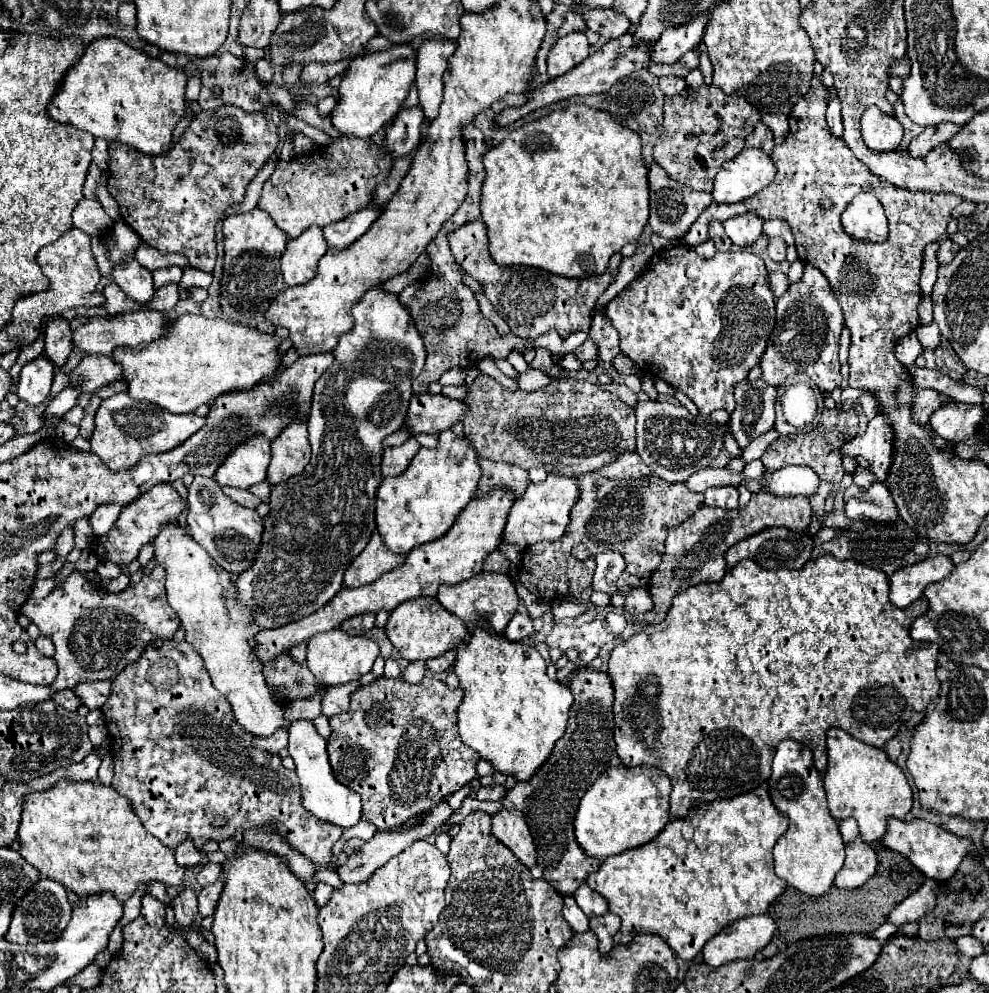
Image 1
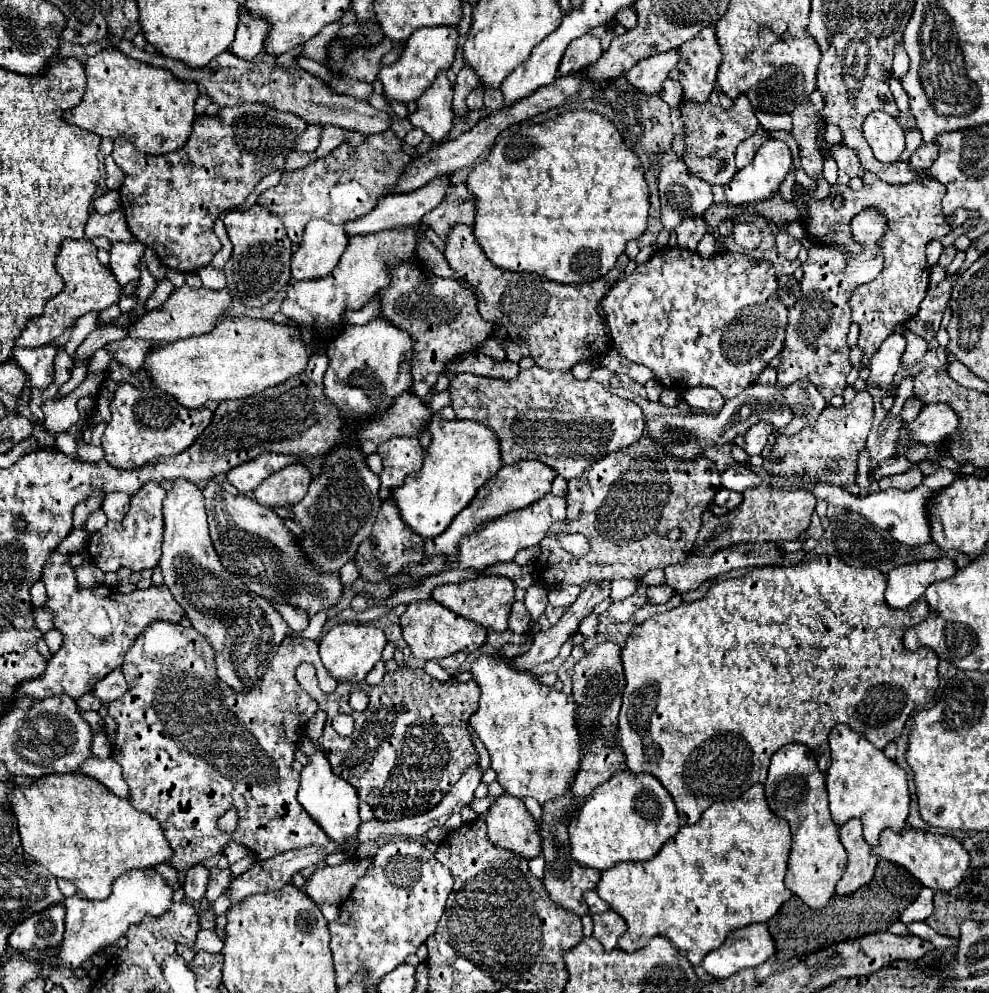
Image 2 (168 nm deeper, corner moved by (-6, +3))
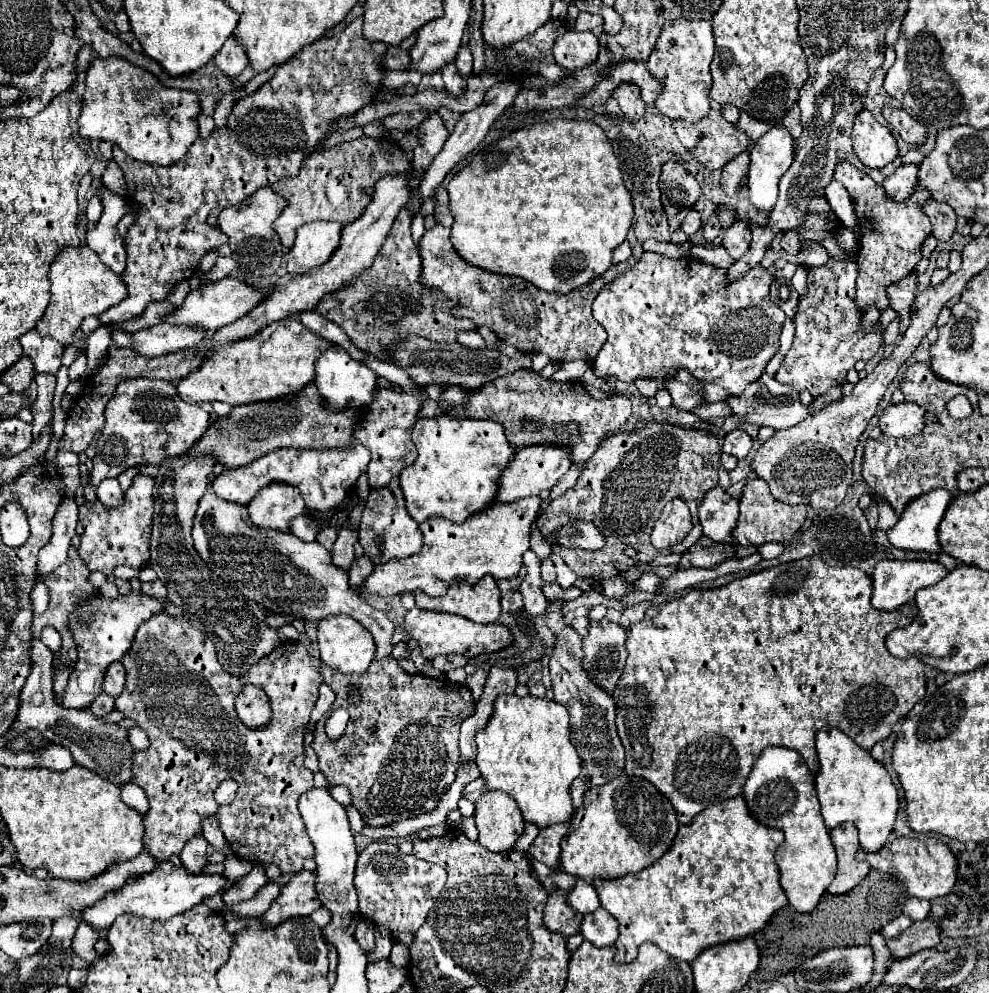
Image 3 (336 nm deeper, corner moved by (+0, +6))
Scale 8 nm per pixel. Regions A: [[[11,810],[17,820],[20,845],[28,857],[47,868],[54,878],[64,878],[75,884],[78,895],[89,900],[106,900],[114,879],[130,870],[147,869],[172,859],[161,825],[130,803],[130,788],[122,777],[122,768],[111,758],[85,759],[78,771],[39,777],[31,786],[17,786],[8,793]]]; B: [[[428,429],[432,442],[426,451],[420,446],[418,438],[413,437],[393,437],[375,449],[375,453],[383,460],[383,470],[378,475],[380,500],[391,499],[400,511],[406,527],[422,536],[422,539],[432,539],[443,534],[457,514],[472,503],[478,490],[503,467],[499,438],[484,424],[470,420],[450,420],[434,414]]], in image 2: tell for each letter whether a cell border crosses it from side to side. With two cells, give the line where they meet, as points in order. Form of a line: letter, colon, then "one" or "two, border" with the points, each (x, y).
A: two, border (77, 772), (95, 777), (116, 795), (129, 800)
B: two, border (424, 451), (421, 466), (412, 471), (389, 494), (390, 498)

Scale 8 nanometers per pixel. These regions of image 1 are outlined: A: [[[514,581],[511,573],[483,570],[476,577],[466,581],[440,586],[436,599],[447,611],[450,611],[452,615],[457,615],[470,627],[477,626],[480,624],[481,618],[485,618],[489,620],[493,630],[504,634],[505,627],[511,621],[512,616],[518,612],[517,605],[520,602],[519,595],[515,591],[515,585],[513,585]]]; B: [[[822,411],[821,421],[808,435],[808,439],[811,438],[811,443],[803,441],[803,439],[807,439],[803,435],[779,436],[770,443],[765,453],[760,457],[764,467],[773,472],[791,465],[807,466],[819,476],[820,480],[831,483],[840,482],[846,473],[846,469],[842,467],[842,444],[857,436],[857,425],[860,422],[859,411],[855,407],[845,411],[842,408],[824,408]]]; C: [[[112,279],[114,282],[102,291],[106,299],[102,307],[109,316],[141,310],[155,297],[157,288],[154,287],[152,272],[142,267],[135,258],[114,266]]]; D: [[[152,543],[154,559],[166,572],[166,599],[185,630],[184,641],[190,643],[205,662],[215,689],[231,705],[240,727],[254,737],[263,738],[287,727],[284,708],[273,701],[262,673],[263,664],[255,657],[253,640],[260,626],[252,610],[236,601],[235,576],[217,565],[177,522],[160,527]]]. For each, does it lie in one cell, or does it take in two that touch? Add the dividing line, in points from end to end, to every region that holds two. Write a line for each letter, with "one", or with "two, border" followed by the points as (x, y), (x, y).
A: one
B: one
C: two, border (114, 281), (124, 294), (142, 306)
D: one

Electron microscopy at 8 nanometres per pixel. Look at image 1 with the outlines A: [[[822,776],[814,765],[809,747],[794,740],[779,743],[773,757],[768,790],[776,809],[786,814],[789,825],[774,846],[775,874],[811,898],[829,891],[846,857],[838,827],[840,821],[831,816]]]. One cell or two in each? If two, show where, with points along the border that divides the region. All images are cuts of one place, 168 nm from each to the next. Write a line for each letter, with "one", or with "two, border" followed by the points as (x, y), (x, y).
A: one

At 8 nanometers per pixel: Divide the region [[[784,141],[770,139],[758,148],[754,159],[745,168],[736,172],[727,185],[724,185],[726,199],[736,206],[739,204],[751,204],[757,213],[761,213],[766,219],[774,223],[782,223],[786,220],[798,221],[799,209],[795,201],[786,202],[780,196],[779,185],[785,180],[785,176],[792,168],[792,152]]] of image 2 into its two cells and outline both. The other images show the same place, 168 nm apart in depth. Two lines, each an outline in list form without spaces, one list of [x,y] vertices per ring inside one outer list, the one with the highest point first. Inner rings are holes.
[[[770,139],[758,148],[754,159],[745,168],[736,172],[727,185],[724,185],[726,199],[736,206],[770,200],[777,195],[779,185],[792,168],[792,152],[784,141]]]
[[[779,193],[770,200],[752,203],[752,207],[757,213],[761,213],[766,219],[774,223],[782,223],[786,220],[798,221],[799,209],[796,207],[795,201],[786,202],[781,198]]]

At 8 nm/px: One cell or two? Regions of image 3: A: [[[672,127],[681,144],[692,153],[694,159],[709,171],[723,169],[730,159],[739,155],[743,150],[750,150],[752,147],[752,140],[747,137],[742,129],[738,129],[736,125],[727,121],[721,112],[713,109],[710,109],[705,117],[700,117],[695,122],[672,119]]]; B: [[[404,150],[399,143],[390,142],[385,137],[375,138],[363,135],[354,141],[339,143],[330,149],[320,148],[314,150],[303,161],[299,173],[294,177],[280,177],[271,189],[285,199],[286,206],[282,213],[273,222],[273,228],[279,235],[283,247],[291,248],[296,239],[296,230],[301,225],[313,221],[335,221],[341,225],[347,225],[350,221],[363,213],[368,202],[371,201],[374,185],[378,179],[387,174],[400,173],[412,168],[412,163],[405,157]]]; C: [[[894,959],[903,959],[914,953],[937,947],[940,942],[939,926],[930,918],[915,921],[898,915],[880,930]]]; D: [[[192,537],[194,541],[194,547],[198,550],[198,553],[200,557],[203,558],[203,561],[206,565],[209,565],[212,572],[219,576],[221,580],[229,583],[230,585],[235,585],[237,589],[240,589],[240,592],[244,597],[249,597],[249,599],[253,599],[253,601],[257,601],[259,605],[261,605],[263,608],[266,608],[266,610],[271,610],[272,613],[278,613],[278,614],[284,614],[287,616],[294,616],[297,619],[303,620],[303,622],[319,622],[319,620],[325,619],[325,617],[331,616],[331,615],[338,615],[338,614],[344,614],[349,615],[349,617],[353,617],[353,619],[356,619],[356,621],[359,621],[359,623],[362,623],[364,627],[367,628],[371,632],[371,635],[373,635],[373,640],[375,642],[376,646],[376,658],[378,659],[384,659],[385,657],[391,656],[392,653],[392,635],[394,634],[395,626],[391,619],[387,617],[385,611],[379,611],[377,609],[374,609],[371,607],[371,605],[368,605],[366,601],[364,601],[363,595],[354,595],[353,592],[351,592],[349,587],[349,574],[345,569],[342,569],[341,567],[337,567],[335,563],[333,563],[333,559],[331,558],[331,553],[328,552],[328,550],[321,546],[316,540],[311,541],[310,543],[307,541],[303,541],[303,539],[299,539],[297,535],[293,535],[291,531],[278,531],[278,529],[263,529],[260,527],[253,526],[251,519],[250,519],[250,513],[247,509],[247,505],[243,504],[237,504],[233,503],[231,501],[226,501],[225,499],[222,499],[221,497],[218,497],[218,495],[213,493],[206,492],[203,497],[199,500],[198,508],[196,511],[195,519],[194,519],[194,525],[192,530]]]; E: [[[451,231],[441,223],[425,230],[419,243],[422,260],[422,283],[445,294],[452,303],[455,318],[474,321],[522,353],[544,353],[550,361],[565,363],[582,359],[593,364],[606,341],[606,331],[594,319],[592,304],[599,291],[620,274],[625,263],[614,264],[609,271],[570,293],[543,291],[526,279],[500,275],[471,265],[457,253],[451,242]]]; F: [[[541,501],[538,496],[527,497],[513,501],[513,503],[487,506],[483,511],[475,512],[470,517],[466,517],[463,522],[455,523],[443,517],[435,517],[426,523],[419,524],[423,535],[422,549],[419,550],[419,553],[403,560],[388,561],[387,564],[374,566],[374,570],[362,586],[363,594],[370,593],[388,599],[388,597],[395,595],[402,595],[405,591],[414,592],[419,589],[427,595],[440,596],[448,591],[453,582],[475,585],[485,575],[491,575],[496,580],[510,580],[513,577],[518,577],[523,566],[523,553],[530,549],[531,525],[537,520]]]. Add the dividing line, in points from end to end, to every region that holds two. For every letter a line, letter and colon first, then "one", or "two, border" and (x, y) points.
A: one
B: one
C: two, border (914, 922), (898, 935), (886, 940)
D: one
E: one
F: one

